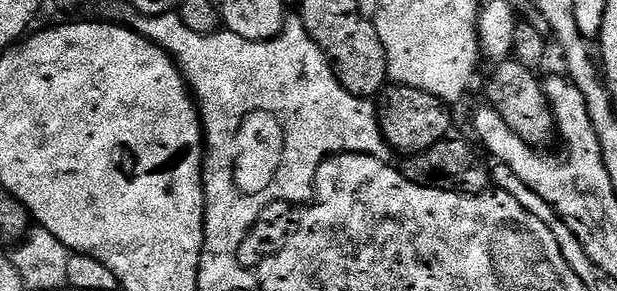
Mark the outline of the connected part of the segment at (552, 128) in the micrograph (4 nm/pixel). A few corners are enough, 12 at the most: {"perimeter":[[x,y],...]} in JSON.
{"perimeter":[[493,65],[486,96],[524,142],[555,139],[554,110],[533,67]]}

